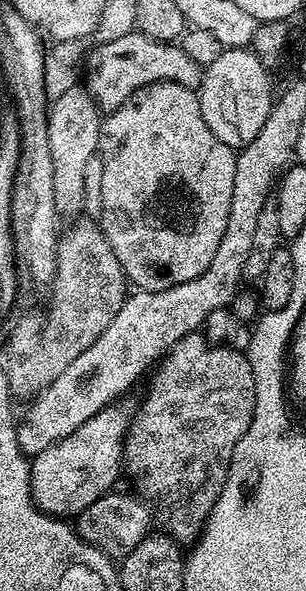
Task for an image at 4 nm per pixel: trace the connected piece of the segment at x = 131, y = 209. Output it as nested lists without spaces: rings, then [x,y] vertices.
[[[155,82],[142,87],[138,92],[134,92],[117,110],[111,111],[101,121],[98,155],[103,165],[102,212],[98,219],[98,225],[103,230],[110,248],[114,248],[114,256],[118,256],[118,264],[122,264],[129,283],[136,290],[162,290],[194,280],[202,272],[206,272],[215,252],[218,251],[218,244],[221,243],[223,233],[226,230],[227,216],[230,214],[230,202],[234,189],[237,151],[231,146],[222,144],[222,140],[218,140],[218,136],[214,136],[214,132],[210,132],[210,124],[206,124],[206,120],[202,116],[197,91],[173,82]]]

